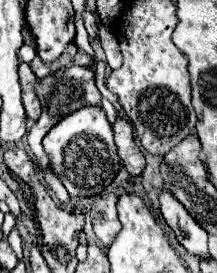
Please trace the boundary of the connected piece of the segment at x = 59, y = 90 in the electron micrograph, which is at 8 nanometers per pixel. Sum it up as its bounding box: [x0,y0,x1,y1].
[29,65,101,171]

